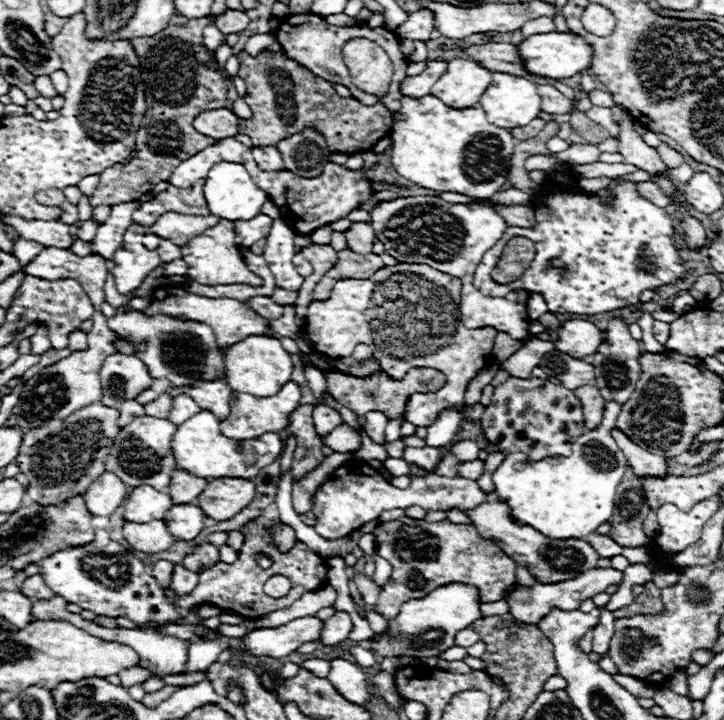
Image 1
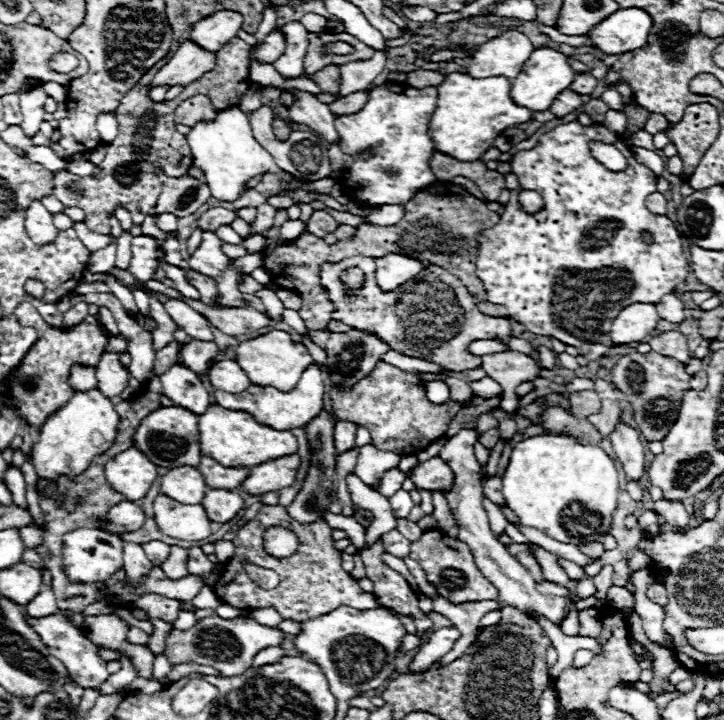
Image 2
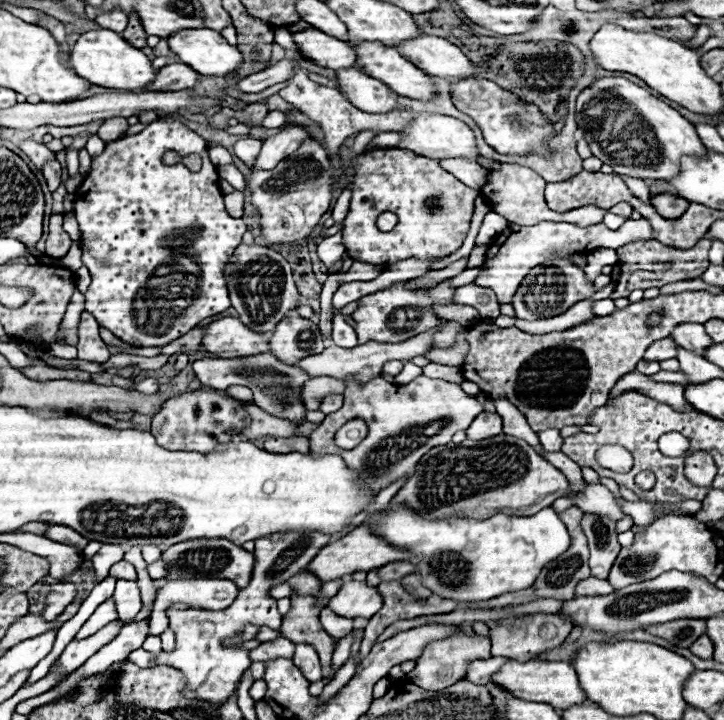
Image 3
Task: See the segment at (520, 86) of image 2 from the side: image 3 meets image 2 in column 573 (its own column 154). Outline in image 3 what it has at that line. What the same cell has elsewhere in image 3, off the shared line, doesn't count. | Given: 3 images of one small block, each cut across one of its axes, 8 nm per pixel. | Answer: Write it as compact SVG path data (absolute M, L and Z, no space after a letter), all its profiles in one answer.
M88 30L84 32L76 46L70 52L70 64L76 70L78 76L90 80L96 86L114 88L114 90L128 90L128 92L140 92L148 84L154 82L156 70L152 68L152 60L140 50L128 44L118 32L112 30Z

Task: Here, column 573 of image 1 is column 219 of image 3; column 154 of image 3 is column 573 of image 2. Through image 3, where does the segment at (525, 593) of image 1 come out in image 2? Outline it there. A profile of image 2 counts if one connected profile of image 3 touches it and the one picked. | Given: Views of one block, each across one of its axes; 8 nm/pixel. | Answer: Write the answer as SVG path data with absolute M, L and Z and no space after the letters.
M576 601L572 602L572 606L570 606L570 613L568 617L562 621L562 624L560 626L562 632L569 636L575 636L578 635L578 631L580 628L580 622L579 622L579 611L576 608Z

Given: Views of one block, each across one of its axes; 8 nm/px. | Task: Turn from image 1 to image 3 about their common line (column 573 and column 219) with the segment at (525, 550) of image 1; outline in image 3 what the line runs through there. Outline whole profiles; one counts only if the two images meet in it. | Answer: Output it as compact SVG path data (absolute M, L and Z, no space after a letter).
M188 540L170 546L162 552L162 562L168 566L168 576L164 580L176 578L232 578L238 588L248 586L252 578L254 554L246 552L244 548L228 542L228 540Z

